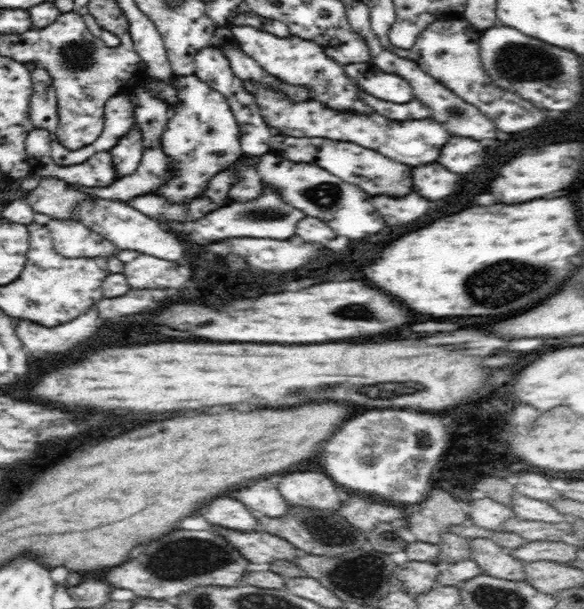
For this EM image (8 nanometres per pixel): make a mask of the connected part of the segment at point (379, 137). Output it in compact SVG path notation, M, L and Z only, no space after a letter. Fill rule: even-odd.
M243 81L245 88L254 94L254 101L258 103L262 118L266 124L278 128L280 132L296 138L332 138L332 140L348 140L354 144L360 144L364 148L372 148L382 152L388 158L394 158L404 164L412 166L422 166L422 164L432 164L440 158L442 146L450 140L450 132L440 122L434 122L432 118L424 120L414 120L414 122L392 122L380 114L346 114L338 110L330 110L320 102L308 100L308 102L294 102L288 104L286 100L276 98L276 89L274 87L264 87L262 83L252 83L252 81ZM274 110L274 112L268 112Z

